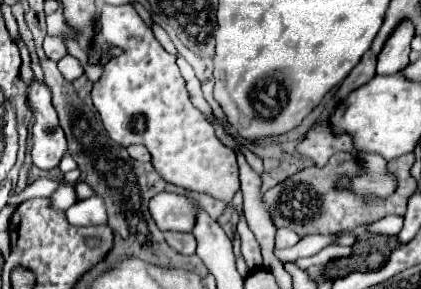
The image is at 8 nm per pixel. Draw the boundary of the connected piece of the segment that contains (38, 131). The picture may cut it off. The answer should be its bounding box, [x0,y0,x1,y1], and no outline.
[17,36,67,170]

